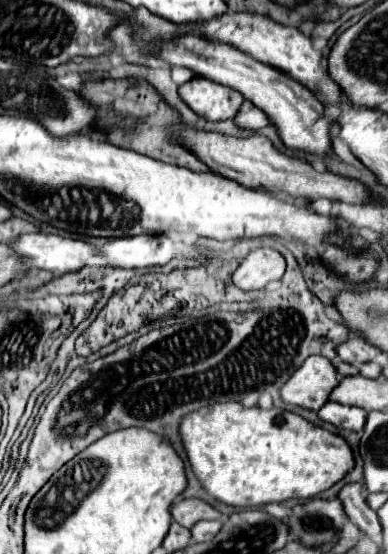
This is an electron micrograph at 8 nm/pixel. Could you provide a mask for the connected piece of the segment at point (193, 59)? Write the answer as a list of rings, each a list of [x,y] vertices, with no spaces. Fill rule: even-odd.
[[[192,34],[182,36],[162,46],[158,52],[158,58],[170,64],[186,66],[194,70],[198,76],[204,76],[208,80],[214,80],[218,84],[238,90],[246,100],[250,100],[252,104],[256,104],[260,110],[268,114],[268,118],[278,128],[282,142],[288,148],[298,148],[298,150],[306,150],[312,154],[326,154],[330,150],[330,124],[324,118],[322,102],[308,88],[304,88],[304,84],[288,78],[284,72],[272,66],[260,64],[254,58],[248,58],[246,54],[242,54],[240,50],[232,46],[210,42],[198,36],[192,38]]]

